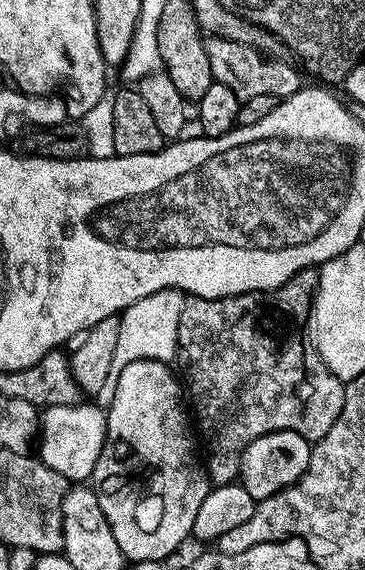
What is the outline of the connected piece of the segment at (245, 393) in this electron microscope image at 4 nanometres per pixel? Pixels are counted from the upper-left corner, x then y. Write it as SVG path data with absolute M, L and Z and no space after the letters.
M313 268L298 272L277 290L239 294L233 298L185 297L176 345L179 373L195 421L196 418L200 421L200 434L208 449L206 473L213 487L231 486L239 479L240 453L254 444L258 436L289 430L298 432L298 436L315 444L322 436L326 436L326 432L330 432L330 428L334 428L334 420L338 420L338 412L342 412L345 383L334 377L330 368L326 368L316 349L310 349L309 339L307 342L302 338L302 334L310 330L316 287L319 284L320 271Z

